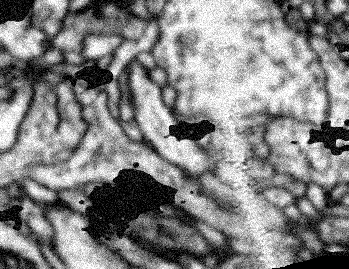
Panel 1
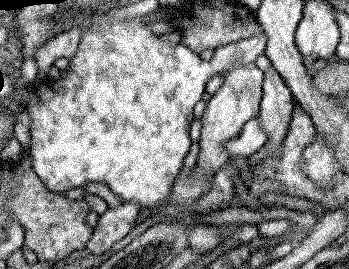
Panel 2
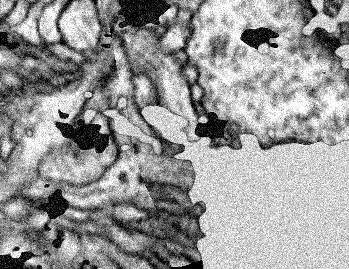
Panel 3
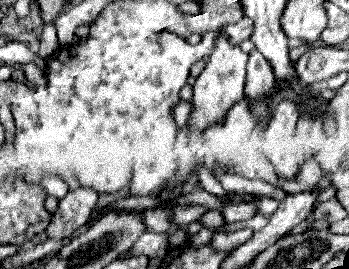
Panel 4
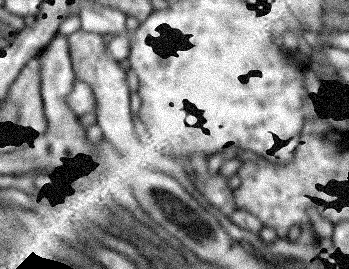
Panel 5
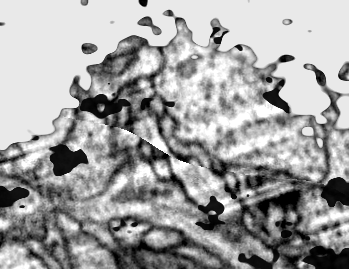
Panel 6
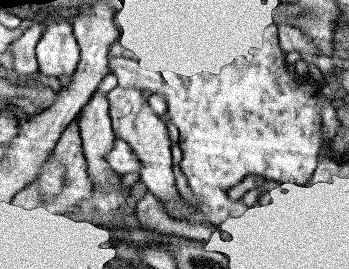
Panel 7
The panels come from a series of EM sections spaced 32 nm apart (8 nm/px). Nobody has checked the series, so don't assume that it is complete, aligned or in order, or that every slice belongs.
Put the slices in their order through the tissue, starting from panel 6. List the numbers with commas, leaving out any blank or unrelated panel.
6, 1, 3, 5, 7, 2, 4

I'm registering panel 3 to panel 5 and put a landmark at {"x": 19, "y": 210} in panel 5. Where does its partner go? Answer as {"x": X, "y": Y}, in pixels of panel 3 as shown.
{"x": 100, "y": 241}

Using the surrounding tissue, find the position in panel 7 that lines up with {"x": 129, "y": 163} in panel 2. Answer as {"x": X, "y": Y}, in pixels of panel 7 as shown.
{"x": 223, "y": 154}

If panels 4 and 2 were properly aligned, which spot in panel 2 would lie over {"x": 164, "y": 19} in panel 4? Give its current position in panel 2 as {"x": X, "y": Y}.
{"x": 142, "y": 51}

